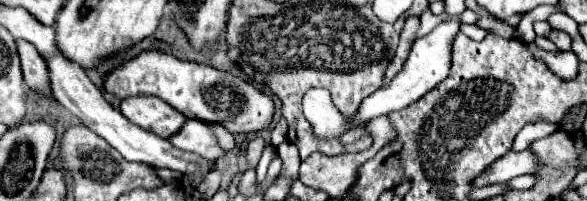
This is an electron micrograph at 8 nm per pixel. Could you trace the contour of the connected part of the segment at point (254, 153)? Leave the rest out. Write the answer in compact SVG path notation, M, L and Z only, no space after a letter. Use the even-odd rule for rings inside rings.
M258 137L254 141L250 141L248 145L248 151L246 151L246 159L248 159L248 167L256 167L258 165L258 159L262 155L262 149L264 149L264 141Z

